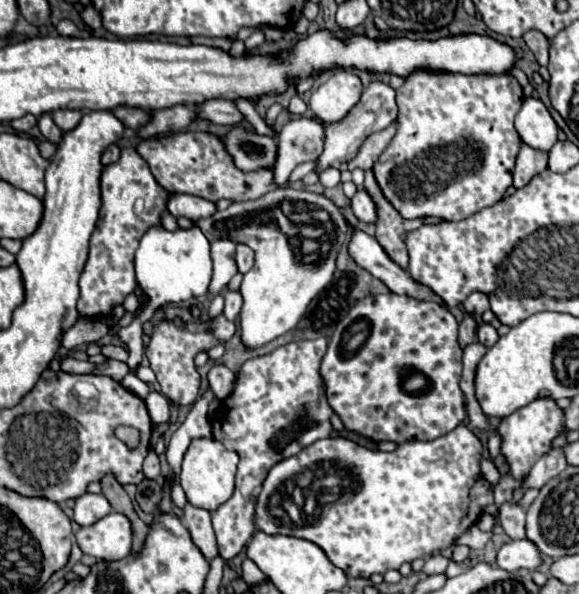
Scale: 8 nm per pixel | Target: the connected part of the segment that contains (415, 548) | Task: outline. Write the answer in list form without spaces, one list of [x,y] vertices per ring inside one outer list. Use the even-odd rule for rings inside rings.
[[[457,425],[451,433],[437,437],[433,441],[405,441],[399,443],[395,451],[379,451],[361,447],[345,437],[329,437],[319,439],[313,445],[305,447],[299,455],[293,455],[289,459],[279,461],[267,475],[263,483],[263,491],[257,497],[255,505],[255,529],[263,531],[267,535],[293,535],[307,541],[313,541],[319,545],[329,561],[343,569],[349,577],[371,577],[373,573],[385,573],[387,569],[399,569],[401,563],[413,561],[417,557],[427,557],[433,553],[439,553],[451,545],[457,543],[457,539],[477,523],[477,519],[483,515],[485,507],[493,503],[493,491],[491,483],[481,473],[481,451],[483,445],[479,437],[467,427]],[[321,461],[339,461],[341,467],[355,473],[359,479],[359,489],[345,493],[339,497],[339,501],[327,505],[321,509],[319,519],[307,521],[301,517],[301,521],[293,521],[289,511],[285,509],[285,501],[277,503],[279,489],[285,481],[295,479],[303,473],[303,469],[313,467]]]

